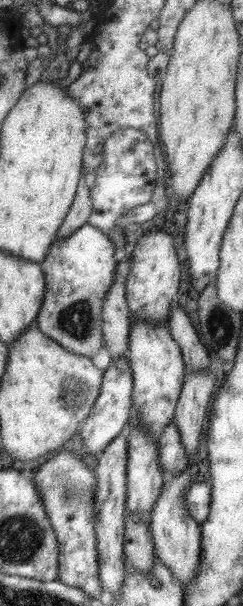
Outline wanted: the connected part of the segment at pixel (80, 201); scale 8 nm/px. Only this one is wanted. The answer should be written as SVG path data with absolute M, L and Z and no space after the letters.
M83 168L81 169L81 178L79 178L79 186L75 192L75 198L70 206L69 212L65 220L61 223L58 232L58 238L68 237L75 229L83 226L88 222L88 218L92 213L91 198L91 180L86 178Z

